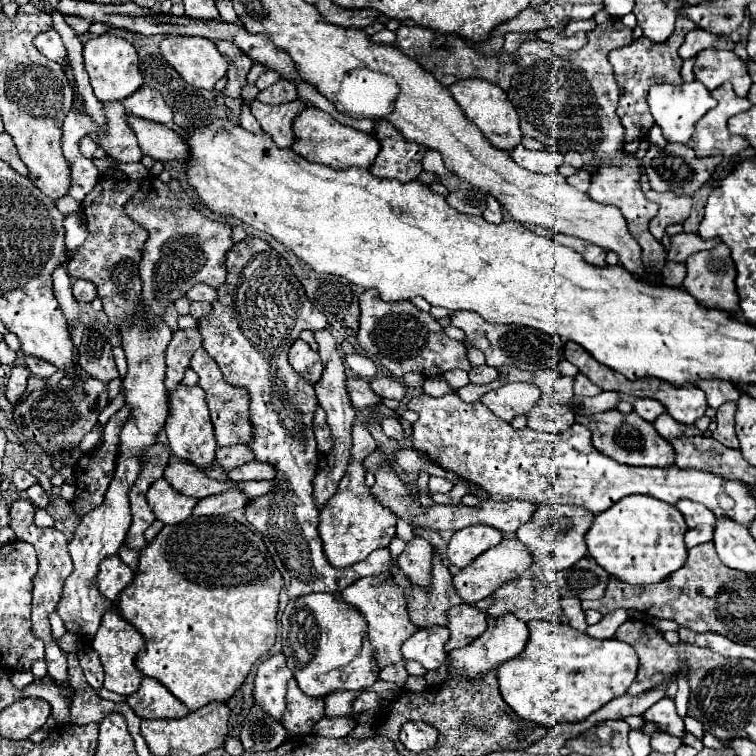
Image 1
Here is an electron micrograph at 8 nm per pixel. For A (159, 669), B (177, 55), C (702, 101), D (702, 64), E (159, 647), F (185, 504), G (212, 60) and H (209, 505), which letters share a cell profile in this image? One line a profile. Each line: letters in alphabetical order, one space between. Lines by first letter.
A E
B G
C
D
F
H

